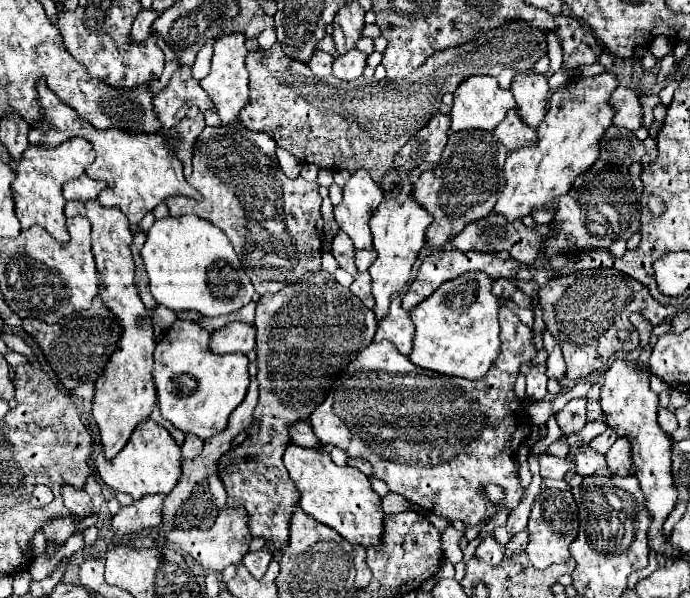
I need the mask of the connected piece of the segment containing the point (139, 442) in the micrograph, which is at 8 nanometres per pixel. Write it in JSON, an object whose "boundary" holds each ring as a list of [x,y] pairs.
{"boundary":[[[146,418],[136,426],[128,444],[112,460],[106,460],[102,452],[96,456],[96,472],[112,490],[128,492],[134,500],[144,494],[168,494],[180,476],[180,448],[164,426],[156,424],[152,418]]]}

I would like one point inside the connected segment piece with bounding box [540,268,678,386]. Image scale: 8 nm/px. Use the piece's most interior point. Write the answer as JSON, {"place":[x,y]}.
{"place":[586,310]}

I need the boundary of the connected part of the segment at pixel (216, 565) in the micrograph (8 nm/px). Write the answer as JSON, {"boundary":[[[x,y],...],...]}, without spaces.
{"boundary":[[[224,508],[220,510],[216,522],[208,528],[208,530],[198,530],[198,528],[190,528],[190,530],[170,530],[166,532],[166,536],[162,538],[162,542],[170,542],[174,544],[180,552],[186,552],[192,558],[200,558],[198,564],[202,568],[206,568],[208,572],[222,572],[228,564],[238,564],[244,554],[250,550],[250,542],[252,542],[252,534],[246,526],[248,514],[244,508]]]}

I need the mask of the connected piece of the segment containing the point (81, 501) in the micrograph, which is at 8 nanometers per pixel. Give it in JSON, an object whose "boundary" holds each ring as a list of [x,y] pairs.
{"boundary":[[[64,484],[62,486],[62,498],[64,498],[64,506],[72,514],[86,514],[86,512],[90,512],[90,498],[88,498],[88,494],[82,492],[80,488],[72,486],[72,484]]]}

